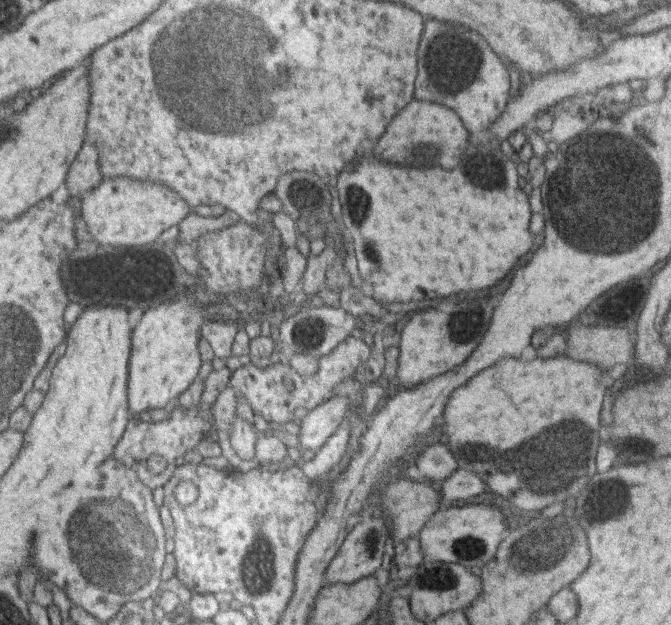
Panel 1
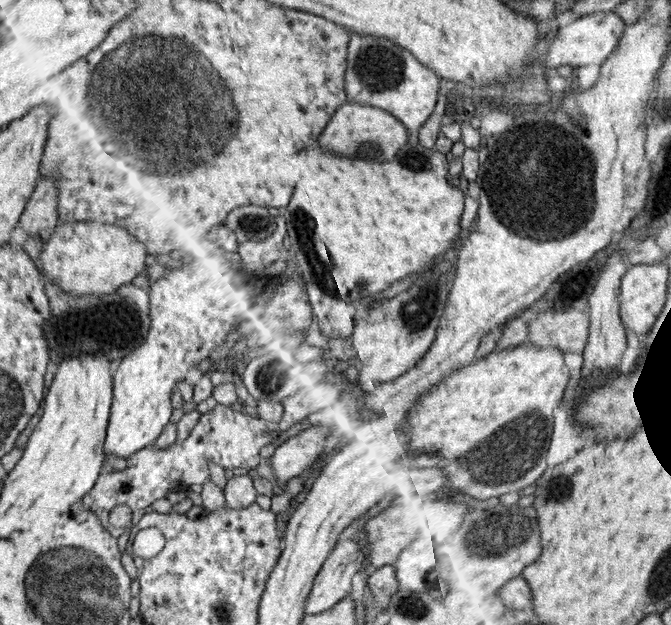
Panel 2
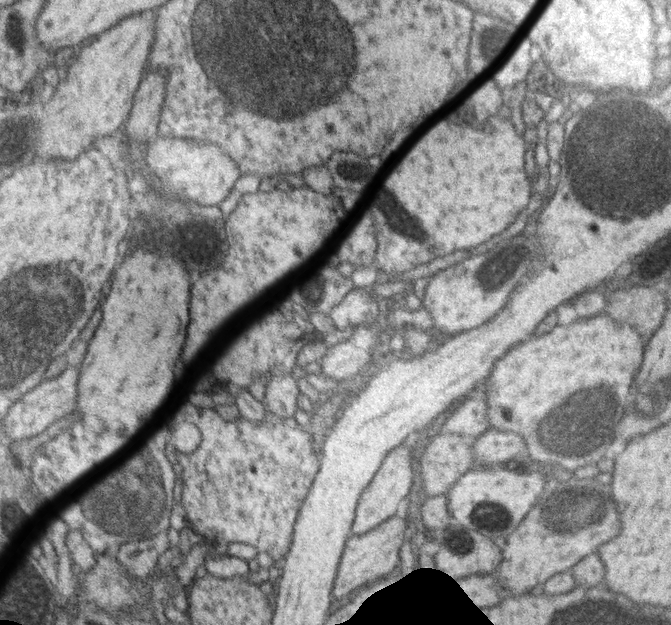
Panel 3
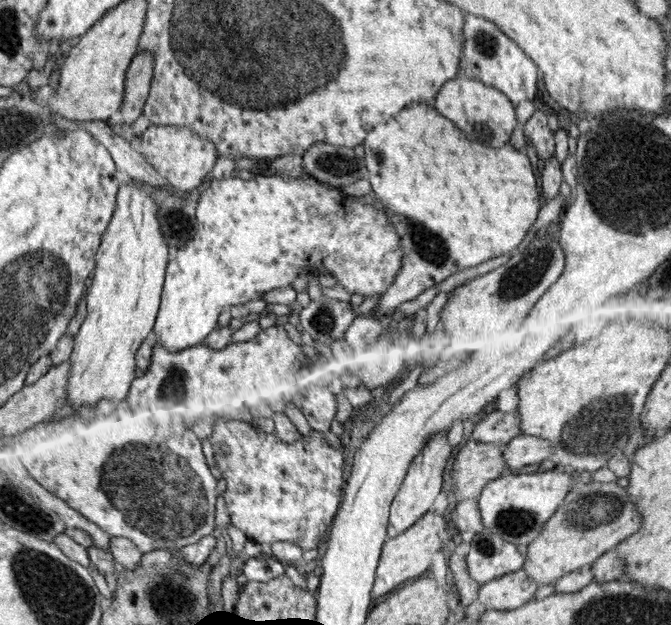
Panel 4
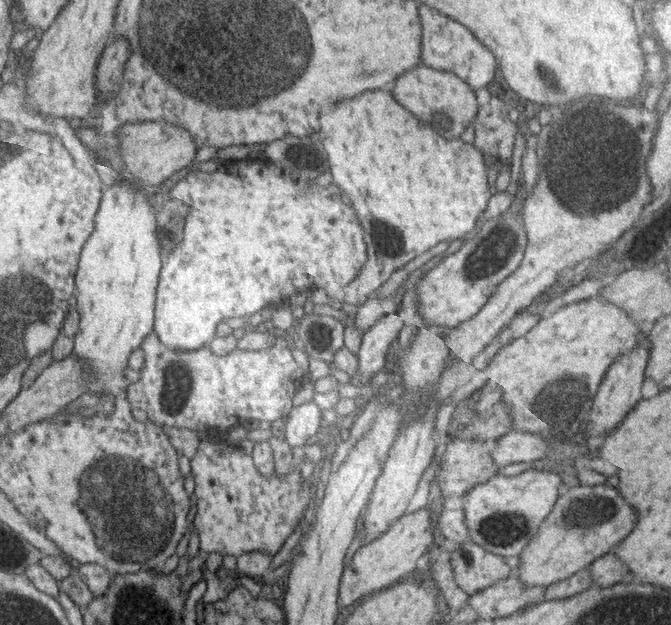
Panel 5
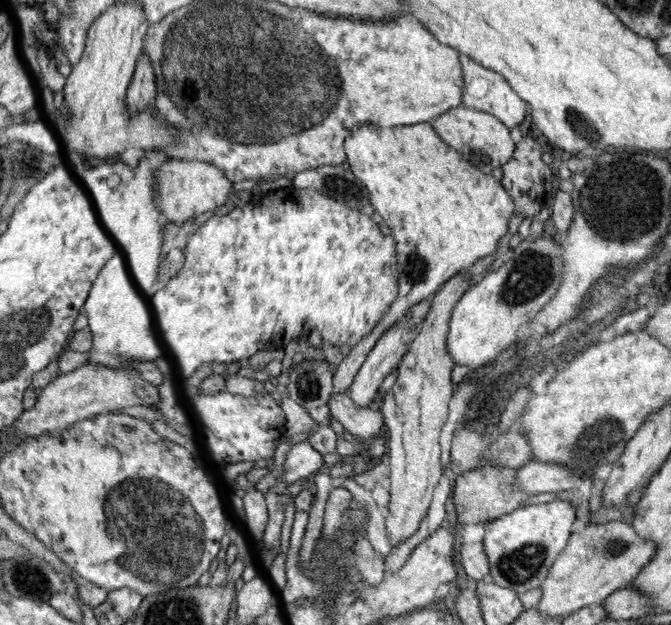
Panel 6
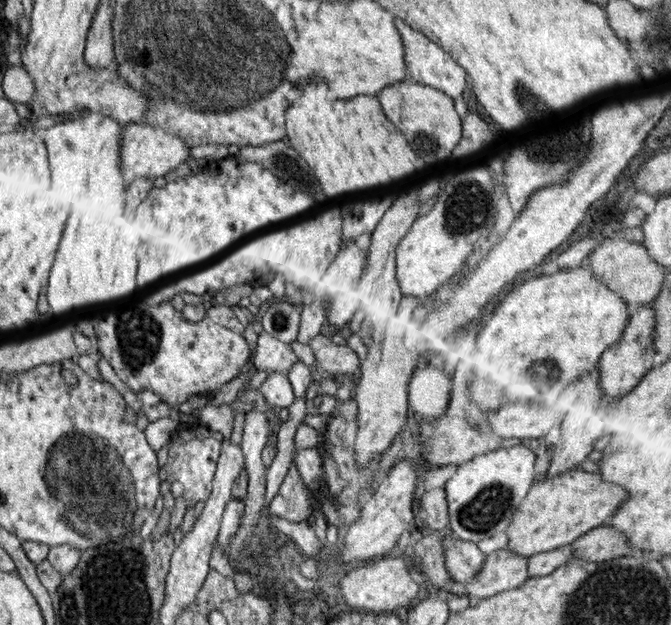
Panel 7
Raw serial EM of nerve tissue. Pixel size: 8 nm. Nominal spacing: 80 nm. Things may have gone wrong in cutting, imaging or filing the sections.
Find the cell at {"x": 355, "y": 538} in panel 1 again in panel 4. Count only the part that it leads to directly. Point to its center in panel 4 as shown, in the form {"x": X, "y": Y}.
{"x": 424, "y": 479}

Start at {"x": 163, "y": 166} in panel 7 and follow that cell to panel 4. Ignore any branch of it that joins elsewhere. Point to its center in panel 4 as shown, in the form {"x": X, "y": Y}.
{"x": 180, "y": 155}

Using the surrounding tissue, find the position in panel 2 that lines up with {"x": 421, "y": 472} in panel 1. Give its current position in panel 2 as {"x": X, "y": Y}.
{"x": 386, "y": 506}

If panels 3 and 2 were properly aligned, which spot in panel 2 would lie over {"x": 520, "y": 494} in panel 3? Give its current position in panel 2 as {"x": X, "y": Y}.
{"x": 457, "y": 520}

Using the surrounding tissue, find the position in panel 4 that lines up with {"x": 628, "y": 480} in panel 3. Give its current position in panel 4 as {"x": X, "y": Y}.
{"x": 635, "y": 483}

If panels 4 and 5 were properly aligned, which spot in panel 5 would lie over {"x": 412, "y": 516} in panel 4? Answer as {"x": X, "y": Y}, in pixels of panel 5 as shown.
{"x": 379, "y": 525}

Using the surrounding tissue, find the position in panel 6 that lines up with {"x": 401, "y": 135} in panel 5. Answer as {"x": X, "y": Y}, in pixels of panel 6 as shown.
{"x": 431, "y": 164}

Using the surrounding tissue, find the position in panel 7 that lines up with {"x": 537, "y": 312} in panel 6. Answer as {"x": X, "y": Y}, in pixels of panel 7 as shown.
{"x": 467, "y": 248}

